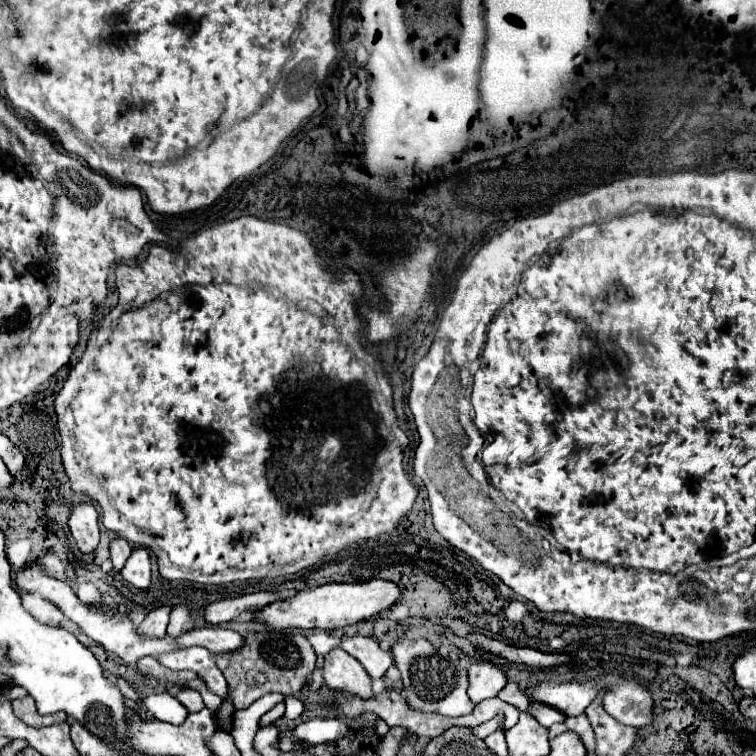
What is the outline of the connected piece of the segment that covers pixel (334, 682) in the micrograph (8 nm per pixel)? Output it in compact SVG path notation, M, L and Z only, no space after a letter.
M332 649L324 661L324 681L332 691L354 695L360 699L372 699L372 679L364 667L348 655L344 649Z

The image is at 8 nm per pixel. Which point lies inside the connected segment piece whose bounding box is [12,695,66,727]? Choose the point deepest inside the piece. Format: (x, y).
(25, 708)

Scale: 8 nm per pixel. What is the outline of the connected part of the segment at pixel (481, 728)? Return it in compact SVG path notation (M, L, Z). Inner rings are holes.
M498 713L494 719L490 719L488 723L484 723L484 725L476 725L476 727L470 727L470 731L472 731L472 735L474 737L480 737L480 739L484 739L484 737L488 737L492 731L496 731L496 727L498 727L498 723L504 719L504 715L502 713Z

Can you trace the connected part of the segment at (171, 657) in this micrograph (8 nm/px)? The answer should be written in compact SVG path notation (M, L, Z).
M188 647L188 649L178 649L172 653L164 653L160 655L160 665L164 665L166 669L180 669L180 667L190 667L190 671L198 673L200 677L204 677L208 689L218 695L218 697L226 697L226 679L222 677L220 669L216 667L212 653L204 647Z

